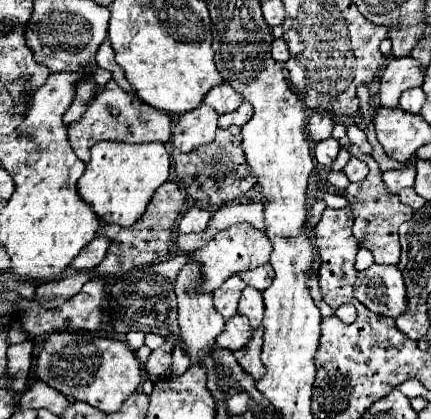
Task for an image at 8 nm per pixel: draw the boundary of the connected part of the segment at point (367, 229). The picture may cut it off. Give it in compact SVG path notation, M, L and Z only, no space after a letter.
M354 144L348 146L348 150L352 152L352 156L364 160L370 168L370 174L364 182L350 183L346 188L348 194L354 194L358 198L358 202L354 204L354 212L356 212L356 222L354 222L354 236L360 242L362 248L370 250L374 256L374 262L378 264L398 264L400 258L400 240L398 240L398 228L402 222L412 218L412 208L400 204L398 196L388 194L388 190L382 182L382 172L378 168L378 162L370 156L370 154L362 154Z

